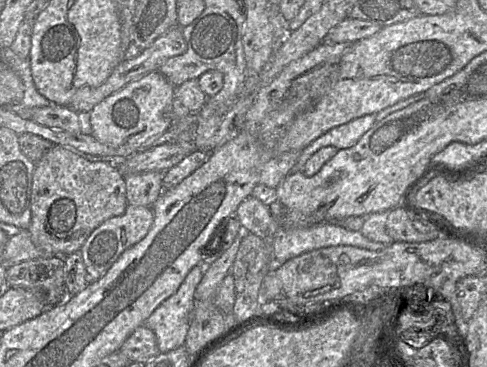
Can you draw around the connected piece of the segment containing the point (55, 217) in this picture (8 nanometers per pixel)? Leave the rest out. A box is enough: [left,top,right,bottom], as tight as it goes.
[27,145,127,257]

